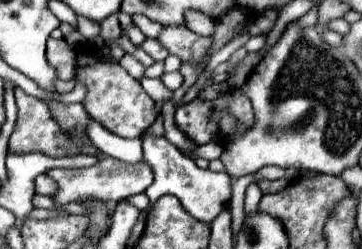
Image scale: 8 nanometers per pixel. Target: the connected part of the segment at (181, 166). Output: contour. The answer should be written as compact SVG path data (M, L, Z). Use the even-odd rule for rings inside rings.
M145 136L143 138L143 158L153 168L153 174L155 174L153 184L145 190L150 201L149 206L144 210L145 220L155 200L165 196L165 194L177 196L179 202L183 204L183 208L195 220L201 220L205 224L215 220L215 216L219 216L219 212L223 212L227 208L225 204L229 204L229 200L231 200L231 178L227 176L227 172L201 170L191 158L183 156L181 150L177 146L173 146L163 136L159 136L159 138L157 136Z

